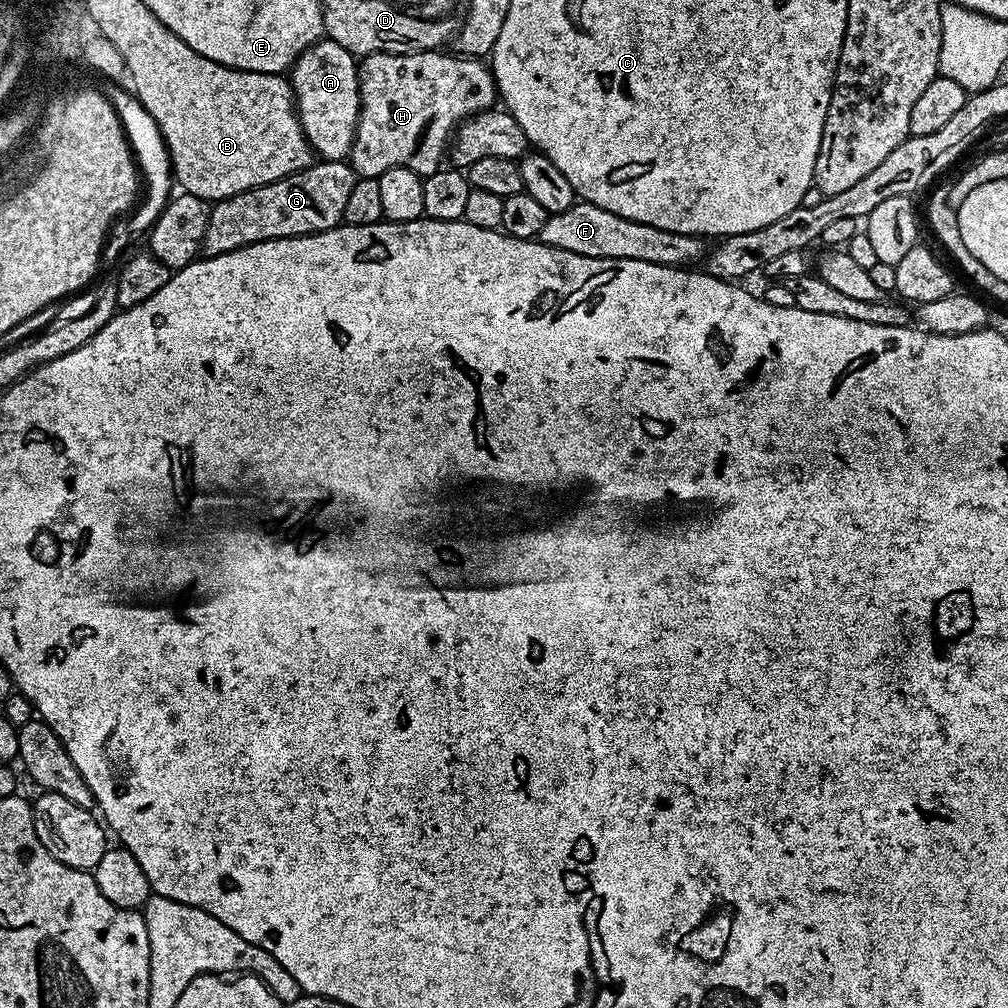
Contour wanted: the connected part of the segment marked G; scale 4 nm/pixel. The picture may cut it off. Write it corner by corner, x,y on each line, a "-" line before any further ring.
320,160
278,182
270,182
266,186
251,188
237,196
215,201
208,214
208,225
202,245
203,255
217,256
263,240
277,240
287,236
309,236
315,232
338,228
344,218
346,198
350,198
350,190
354,190
357,179
356,171
352,169
351,163
342,160

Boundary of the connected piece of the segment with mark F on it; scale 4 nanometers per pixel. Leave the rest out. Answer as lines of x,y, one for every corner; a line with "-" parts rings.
574,202
566,210
551,213
538,239
546,246
570,250
570,254
582,254
590,258
630,258
638,262
665,264
671,268
690,266
694,260
701,259
701,237
658,230
658,226
646,226
583,202

